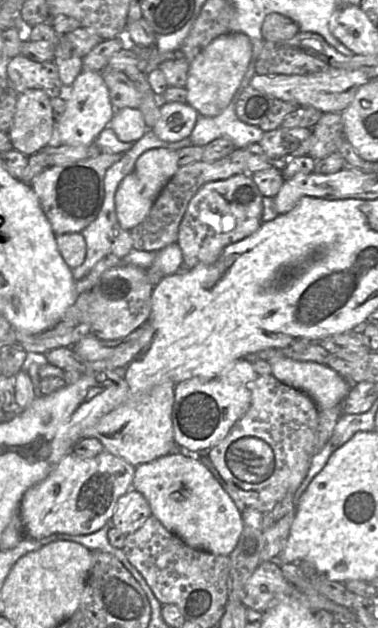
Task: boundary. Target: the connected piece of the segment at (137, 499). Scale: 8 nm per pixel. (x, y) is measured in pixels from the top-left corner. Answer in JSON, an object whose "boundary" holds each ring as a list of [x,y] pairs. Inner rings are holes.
{"boundary":[[[130,489],[118,499],[110,521],[112,527],[129,535],[141,528],[150,516],[152,512],[146,498],[140,492]]]}

